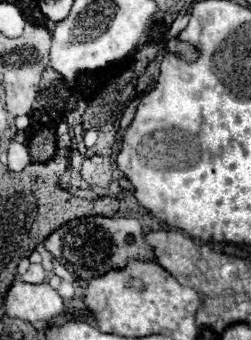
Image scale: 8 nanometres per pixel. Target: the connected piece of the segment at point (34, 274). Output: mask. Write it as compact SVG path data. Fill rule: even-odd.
M30 265L30 269L22 275L26 283L44 283L46 281L46 271L42 265Z

